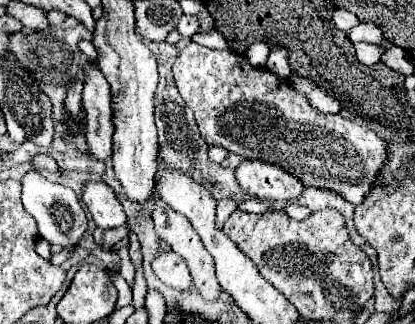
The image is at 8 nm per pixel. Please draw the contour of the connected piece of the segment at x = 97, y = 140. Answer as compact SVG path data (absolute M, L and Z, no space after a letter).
M86 65L86 83L84 83L84 125L86 125L86 143L92 155L106 161L112 155L112 103L110 103L110 85L102 71L96 65Z

